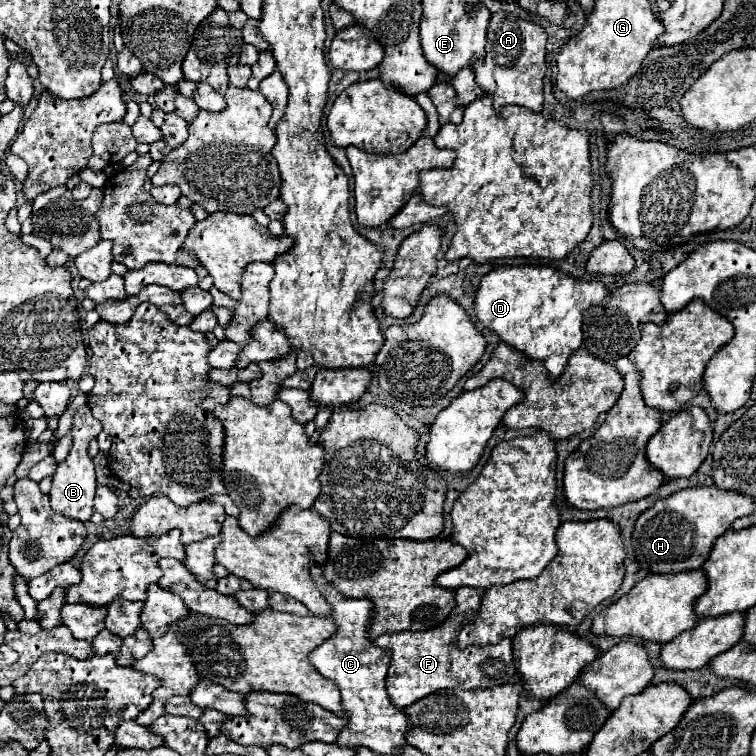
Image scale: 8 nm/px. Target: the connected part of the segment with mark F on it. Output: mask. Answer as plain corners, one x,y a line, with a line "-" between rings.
460,587
456,589
456,601
458,607
450,617
436,629
430,631
400,631
392,635
384,635
388,639
374,641
374,645
384,645
392,651
392,663
390,673
386,677
386,689
400,709
416,703
418,699
440,691
440,689
490,689
494,685
512,683
518,675
514,657
512,657
512,641
504,639
496,645
486,647
468,647
468,649
456,649
456,637
460,633
460,627
470,625
480,609
480,593
472,587

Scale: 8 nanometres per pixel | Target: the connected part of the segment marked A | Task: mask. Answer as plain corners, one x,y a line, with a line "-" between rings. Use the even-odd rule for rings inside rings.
498,11
490,17
488,23
488,43
486,55
476,57
472,61
472,69
476,73
478,85
484,93
492,95
494,109
500,111
504,105
522,105
532,111
542,111
542,79
546,71
544,63
546,55
546,31
528,19
514,17
512,13

